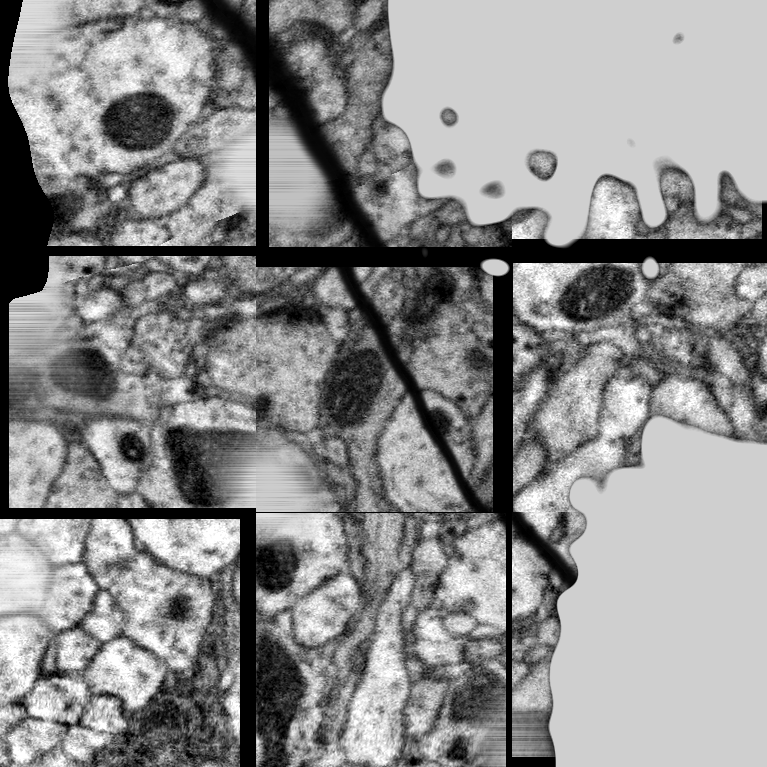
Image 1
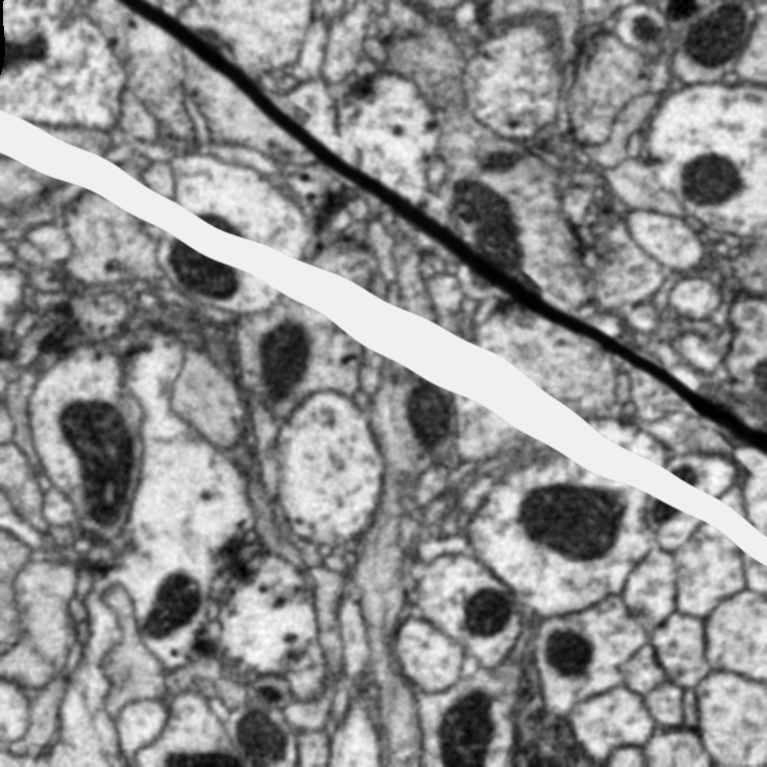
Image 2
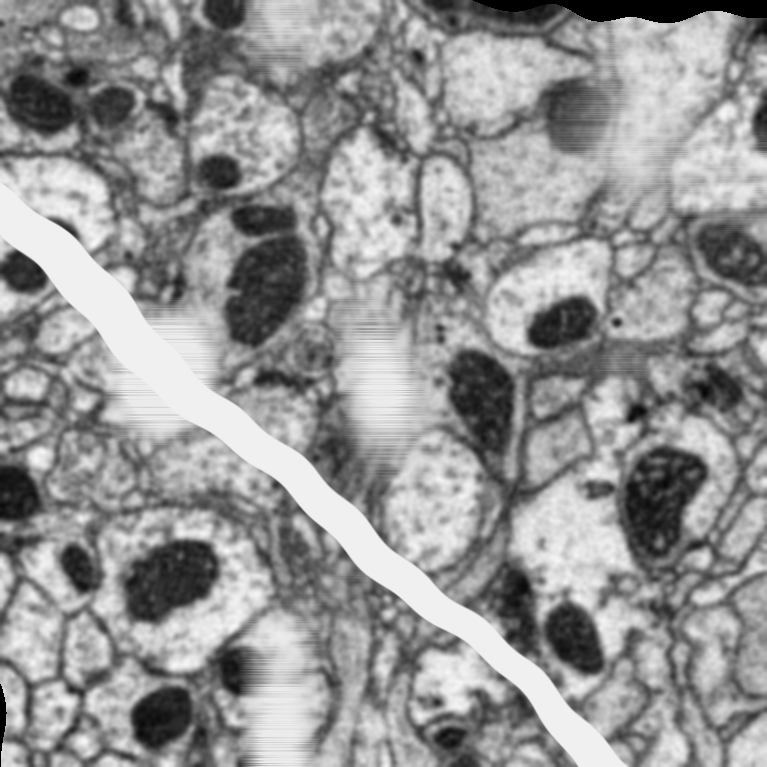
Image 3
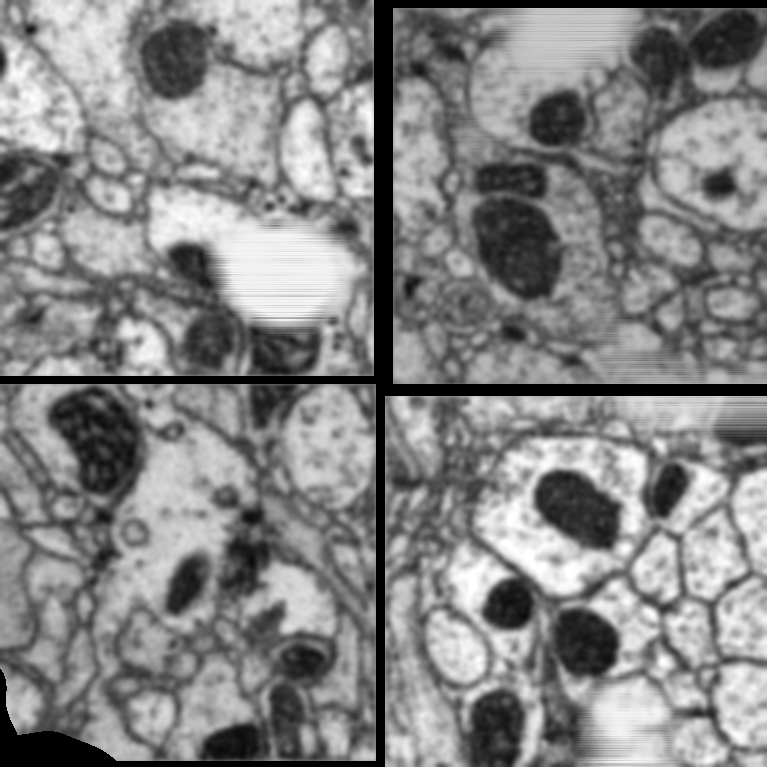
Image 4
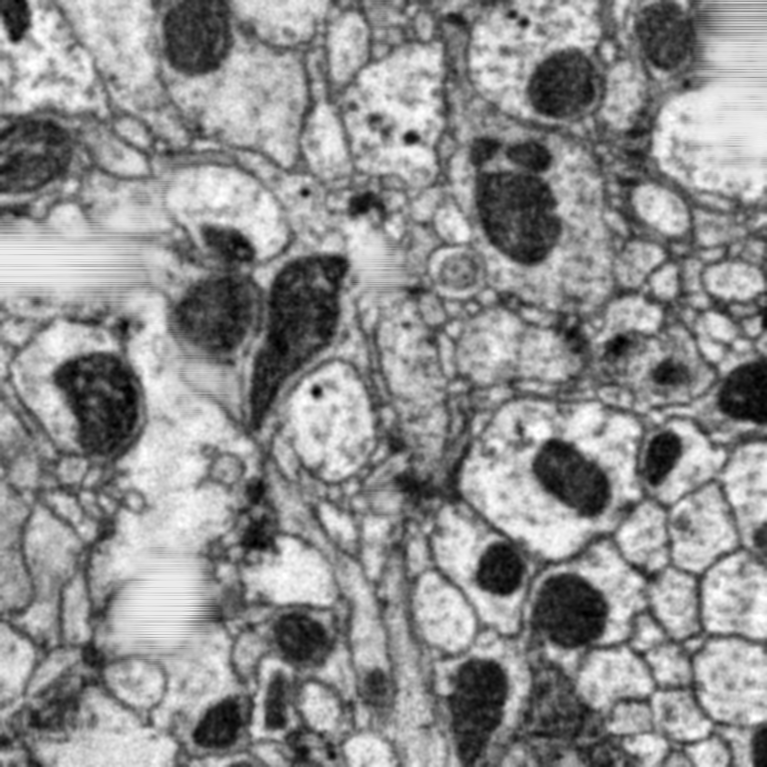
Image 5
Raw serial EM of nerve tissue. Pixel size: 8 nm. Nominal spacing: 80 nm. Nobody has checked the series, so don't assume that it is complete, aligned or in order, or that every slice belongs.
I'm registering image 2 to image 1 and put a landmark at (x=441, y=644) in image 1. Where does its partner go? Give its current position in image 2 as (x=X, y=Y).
(x=308, y=686)

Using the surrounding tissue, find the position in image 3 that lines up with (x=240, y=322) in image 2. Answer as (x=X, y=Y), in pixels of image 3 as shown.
(x=530, y=366)

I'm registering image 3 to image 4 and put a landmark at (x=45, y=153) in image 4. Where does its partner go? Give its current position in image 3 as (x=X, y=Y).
(x=706, y=210)

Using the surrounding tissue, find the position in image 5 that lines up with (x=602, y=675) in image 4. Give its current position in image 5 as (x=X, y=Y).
(x=587, y=642)

